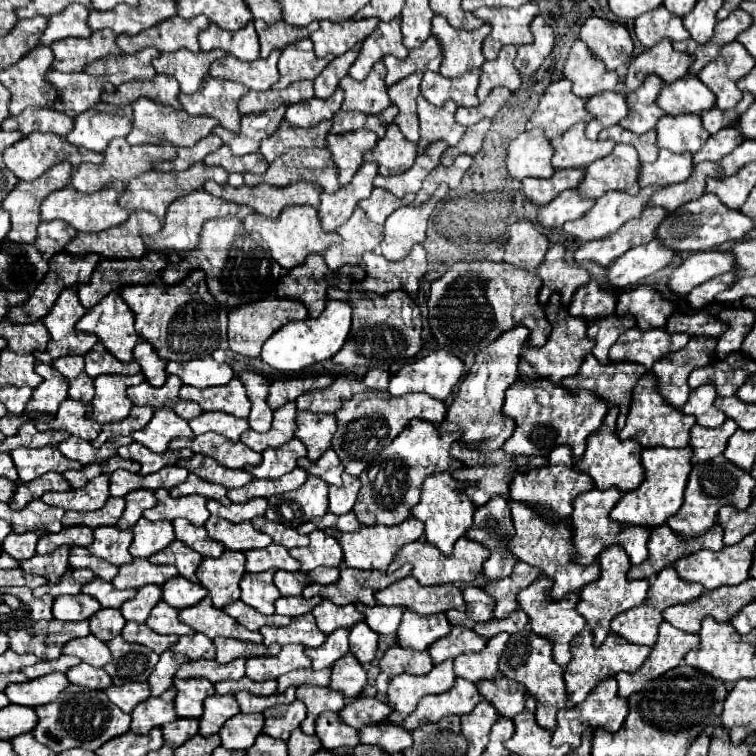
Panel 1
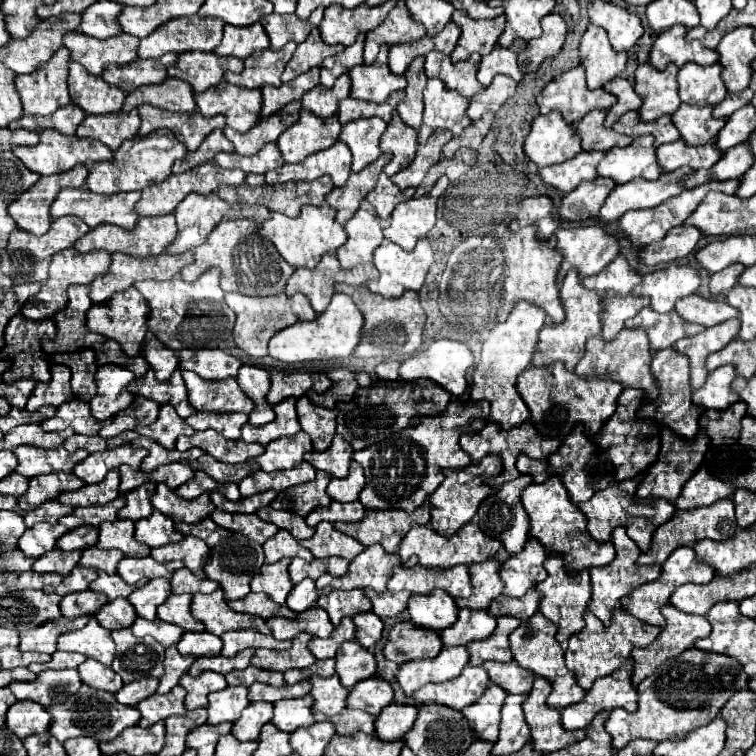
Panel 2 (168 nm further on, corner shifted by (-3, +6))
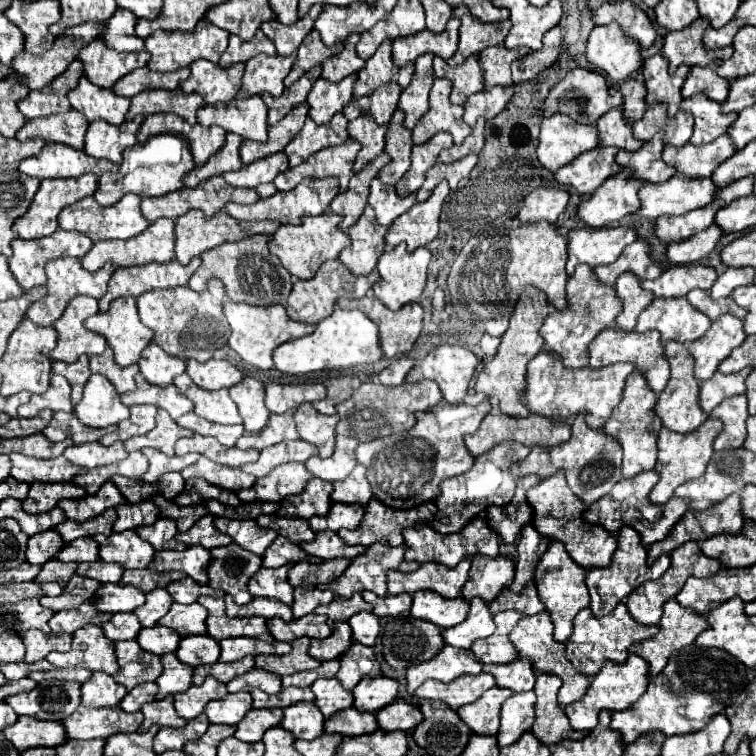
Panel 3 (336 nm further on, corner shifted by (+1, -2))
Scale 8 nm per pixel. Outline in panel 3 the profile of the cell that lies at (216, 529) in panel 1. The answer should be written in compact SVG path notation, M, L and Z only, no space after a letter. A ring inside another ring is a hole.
M215 518L217 530L223 534L229 534L239 546L245 550L263 556L269 544L279 536L275 530L259 528L255 520L227 520L227 518Z

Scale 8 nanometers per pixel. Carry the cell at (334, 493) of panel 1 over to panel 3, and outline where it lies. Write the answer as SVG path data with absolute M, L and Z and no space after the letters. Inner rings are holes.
M357 464L357 468L345 478L339 480L335 484L335 490L331 494L333 502L343 502L343 504L359 504L359 506L367 506L367 502L371 500L371 484L365 476L365 466Z

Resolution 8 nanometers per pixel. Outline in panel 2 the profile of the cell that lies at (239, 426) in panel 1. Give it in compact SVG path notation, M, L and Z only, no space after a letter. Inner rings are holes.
M195 412L185 422L195 430L213 428L225 438L237 440L241 434L241 426L247 422L247 416L241 412Z

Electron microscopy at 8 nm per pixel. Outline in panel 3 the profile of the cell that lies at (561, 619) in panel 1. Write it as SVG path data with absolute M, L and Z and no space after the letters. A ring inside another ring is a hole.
M551 542L551 546L547 548L547 552L541 556L537 570L535 570L535 584L539 590L539 598L541 602L547 606L547 612L551 614L551 620L555 624L555 640L557 642L567 642L571 632L573 632L573 618L579 610L589 606L589 592L585 586L585 568L577 566L565 546L561 546L561 542Z

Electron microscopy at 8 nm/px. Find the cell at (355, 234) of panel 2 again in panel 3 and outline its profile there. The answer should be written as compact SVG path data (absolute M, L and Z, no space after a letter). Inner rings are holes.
M367 206L359 222L349 228L351 246L341 252L339 260L357 276L369 274L377 266L377 258L385 252L385 238L379 232L375 212Z

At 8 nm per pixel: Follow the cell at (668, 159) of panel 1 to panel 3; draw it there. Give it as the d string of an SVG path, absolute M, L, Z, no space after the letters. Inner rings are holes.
M723 134L717 140L701 146L687 142L685 146L665 146L663 160L689 176L711 176L713 170L735 154L733 140Z

